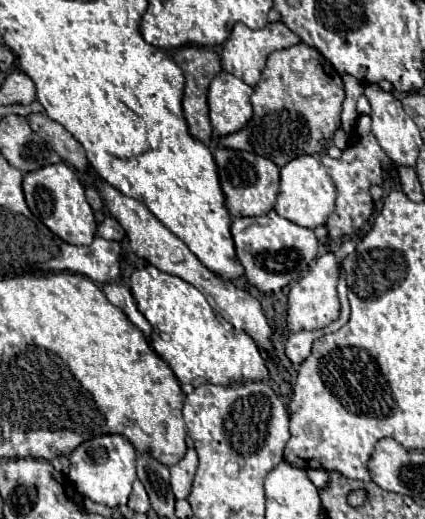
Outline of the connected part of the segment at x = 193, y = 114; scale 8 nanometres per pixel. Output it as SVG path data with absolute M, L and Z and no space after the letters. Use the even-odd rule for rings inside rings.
M191 45L179 48L175 52L173 60L183 70L185 80L187 80L187 84L185 84L185 96L183 96L183 116L187 120L189 134L193 138L201 140L203 144L209 144L213 130L211 130L211 122L209 122L209 114L207 114L207 88L209 88L209 82L215 78L215 74L221 72L221 58L212 49Z

